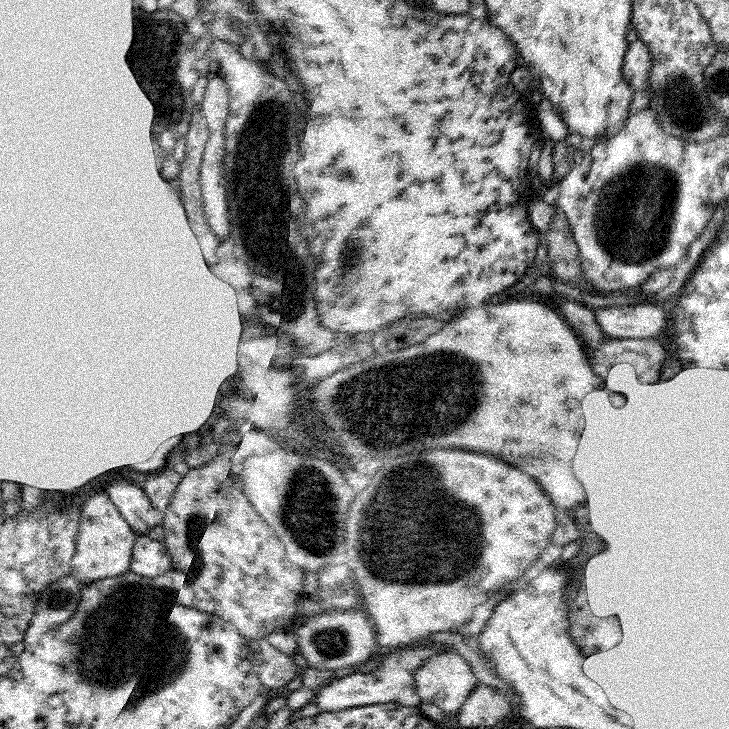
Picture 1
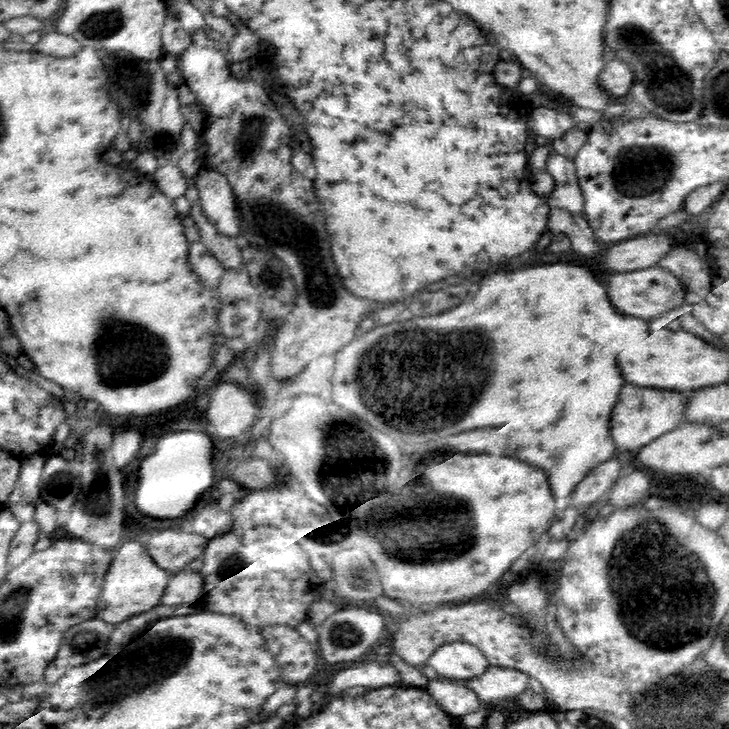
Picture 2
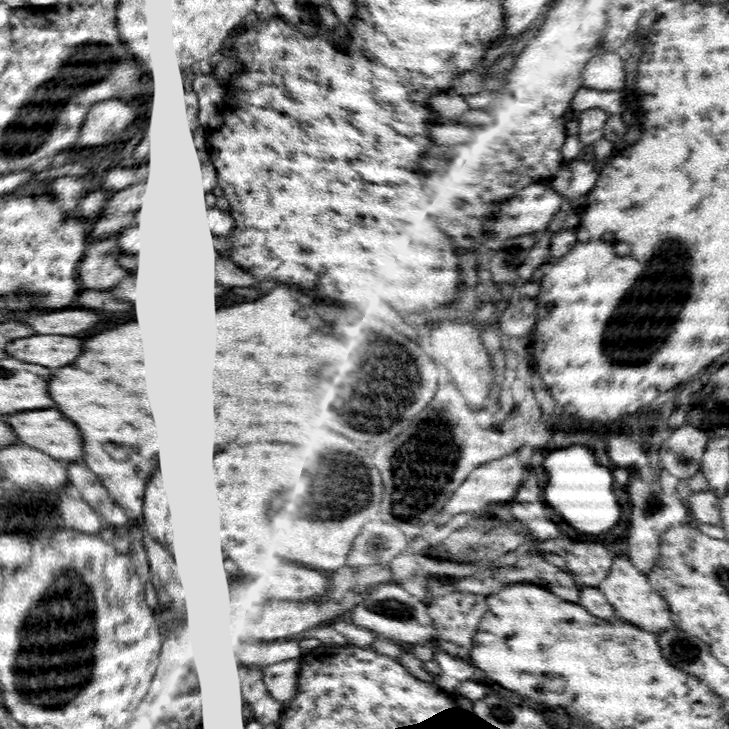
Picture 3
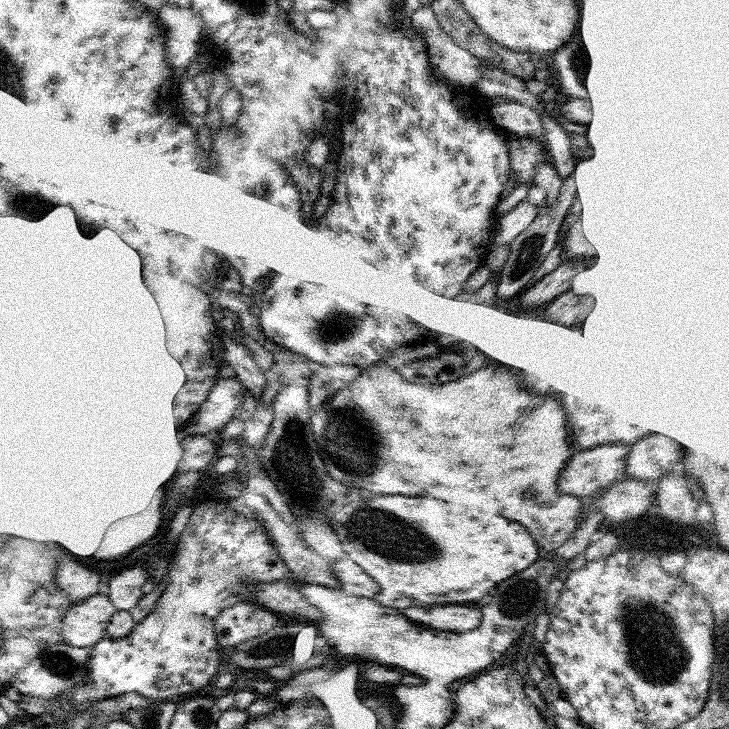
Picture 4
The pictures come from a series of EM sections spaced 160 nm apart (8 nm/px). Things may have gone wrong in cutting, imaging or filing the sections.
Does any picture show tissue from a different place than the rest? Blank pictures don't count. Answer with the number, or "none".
none

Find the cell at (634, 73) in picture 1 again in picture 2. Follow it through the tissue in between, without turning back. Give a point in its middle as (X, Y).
(617, 79)

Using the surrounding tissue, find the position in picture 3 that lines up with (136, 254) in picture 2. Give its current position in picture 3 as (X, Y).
(641, 232)

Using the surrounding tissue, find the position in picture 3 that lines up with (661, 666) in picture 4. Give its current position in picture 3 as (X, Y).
(47, 680)

